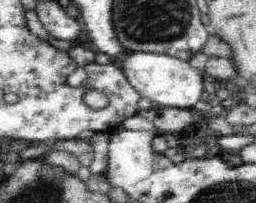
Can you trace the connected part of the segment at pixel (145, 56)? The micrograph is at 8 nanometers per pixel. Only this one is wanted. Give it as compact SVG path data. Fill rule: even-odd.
M126 52L115 62L141 98L148 98L154 106L194 110L201 105L205 74L191 66L189 61L152 52Z

